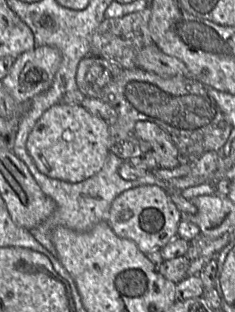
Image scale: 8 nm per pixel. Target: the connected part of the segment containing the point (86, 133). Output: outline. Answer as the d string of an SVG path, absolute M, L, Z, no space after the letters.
M59 102L48 108L28 135L26 149L44 175L70 183L96 174L109 153L109 124L89 113L82 105Z

